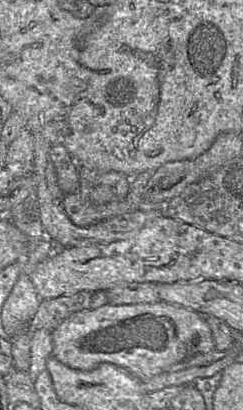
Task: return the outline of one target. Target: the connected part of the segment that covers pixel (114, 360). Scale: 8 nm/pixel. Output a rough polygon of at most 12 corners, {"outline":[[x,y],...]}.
{"outline":[[163,301],[81,310],[51,356],[147,382],[215,349],[198,312]]}

